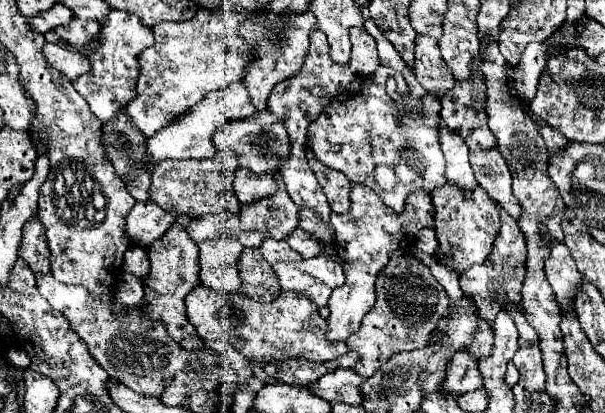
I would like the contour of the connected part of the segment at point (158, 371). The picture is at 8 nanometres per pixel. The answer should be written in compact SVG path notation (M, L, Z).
M52 275L36 277L42 295L56 311L60 311L70 321L70 327L88 345L92 357L110 375L110 379L130 387L138 395L142 393L148 397L160 397L162 387L170 383L174 373L186 369L188 363L194 361L196 353L182 351L182 347L178 347L178 343L174 343L174 339L166 335L162 323L142 323L140 307L128 309L126 317L116 319L110 311L114 303L114 291L102 295L102 299L90 299L82 285L64 285Z

